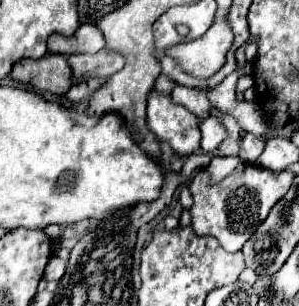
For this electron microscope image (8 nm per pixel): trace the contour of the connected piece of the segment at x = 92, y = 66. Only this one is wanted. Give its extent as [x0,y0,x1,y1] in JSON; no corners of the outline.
[67,49,125,83]

